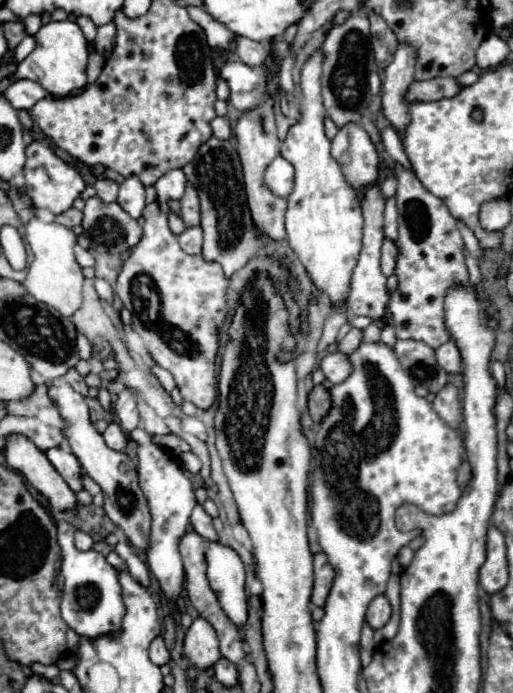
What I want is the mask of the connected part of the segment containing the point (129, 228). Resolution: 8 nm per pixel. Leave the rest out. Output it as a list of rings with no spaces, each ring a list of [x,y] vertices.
[[[91,197],[83,209],[83,229],[91,237],[91,249],[95,253],[125,253],[141,241],[141,225],[129,217],[117,203],[103,203],[99,197]]]

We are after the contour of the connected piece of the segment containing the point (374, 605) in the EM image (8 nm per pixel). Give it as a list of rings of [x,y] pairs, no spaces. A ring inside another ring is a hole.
[[[379,595],[375,597],[371,603],[369,603],[369,609],[367,609],[367,623],[373,627],[373,629],[379,629],[383,627],[391,617],[391,605],[387,601],[385,595]]]

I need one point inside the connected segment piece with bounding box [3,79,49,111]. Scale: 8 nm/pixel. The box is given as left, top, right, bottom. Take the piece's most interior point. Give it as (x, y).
(23, 94)

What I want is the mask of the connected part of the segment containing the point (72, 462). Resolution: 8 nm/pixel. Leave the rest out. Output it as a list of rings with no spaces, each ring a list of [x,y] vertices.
[[[55,447],[55,449],[47,451],[47,459],[51,461],[51,465],[59,471],[59,475],[67,481],[67,485],[75,493],[83,489],[83,485],[81,485],[81,475],[83,475],[81,473],[81,463],[79,463],[79,459],[73,453]]]

